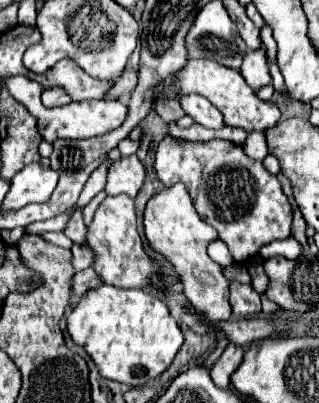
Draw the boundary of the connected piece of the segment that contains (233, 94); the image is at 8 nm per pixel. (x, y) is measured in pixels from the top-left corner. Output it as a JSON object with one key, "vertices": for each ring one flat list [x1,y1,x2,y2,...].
{"vertices":[[206,58,188,60,186,66,174,74,174,82,172,82,170,90,172,90,172,94,176,94,176,98,188,96,188,94,200,94,200,96,208,98,224,114,226,126,240,126,248,132,268,130,268,128,276,126,276,122,280,118,278,106,274,102,262,102,256,96,256,92,246,84,244,76,240,76,238,70,230,70,222,64,214,64,212,60,206,60]]}

